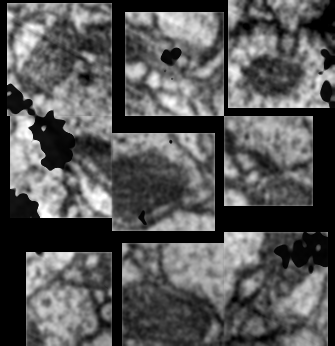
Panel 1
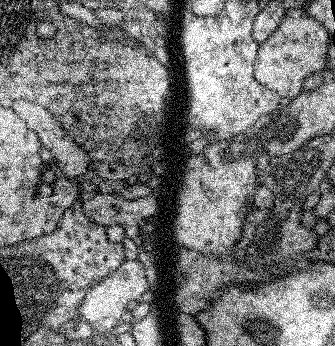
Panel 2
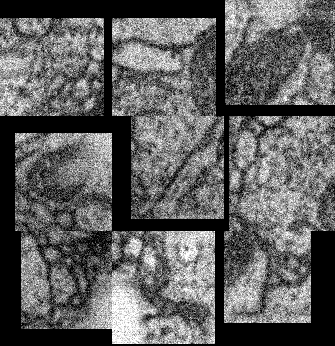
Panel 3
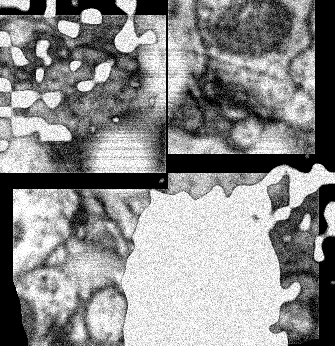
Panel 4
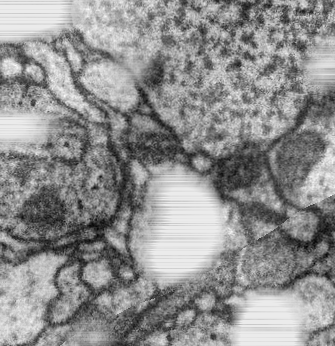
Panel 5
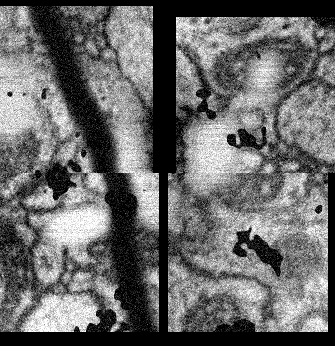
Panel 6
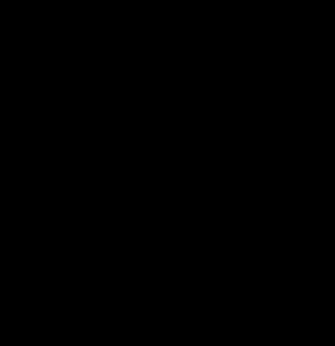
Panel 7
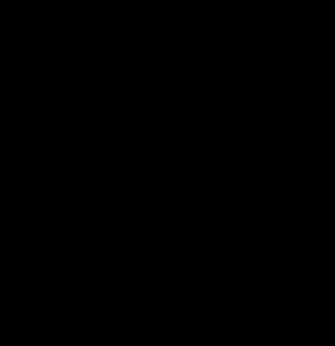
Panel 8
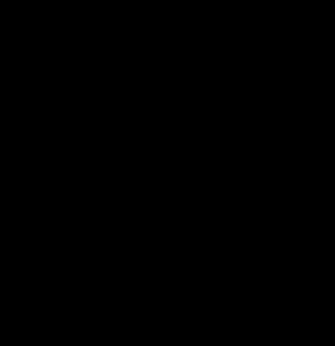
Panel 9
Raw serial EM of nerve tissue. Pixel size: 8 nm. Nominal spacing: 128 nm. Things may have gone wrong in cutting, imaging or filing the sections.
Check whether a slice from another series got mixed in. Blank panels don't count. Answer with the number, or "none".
5

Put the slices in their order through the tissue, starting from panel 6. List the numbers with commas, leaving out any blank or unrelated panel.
6, 4, 1, 2, 3

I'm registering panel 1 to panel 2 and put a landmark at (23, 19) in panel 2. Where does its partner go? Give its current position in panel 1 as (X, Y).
(70, 65)

